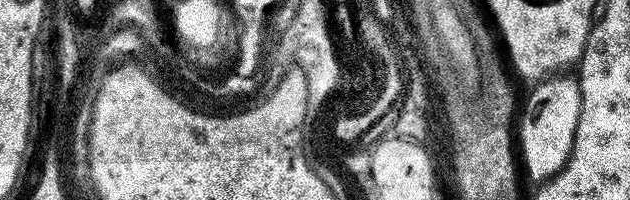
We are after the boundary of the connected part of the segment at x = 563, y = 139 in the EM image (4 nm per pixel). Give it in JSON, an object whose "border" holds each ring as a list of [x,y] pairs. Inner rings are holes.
{"border":[[[555,73],[541,81],[535,82],[526,99],[526,108],[521,108],[520,122],[516,127],[516,143],[520,148],[520,163],[532,178],[537,181],[551,179],[566,164],[572,153],[576,137],[576,125],[580,121],[580,85],[577,78],[570,73]]]}

